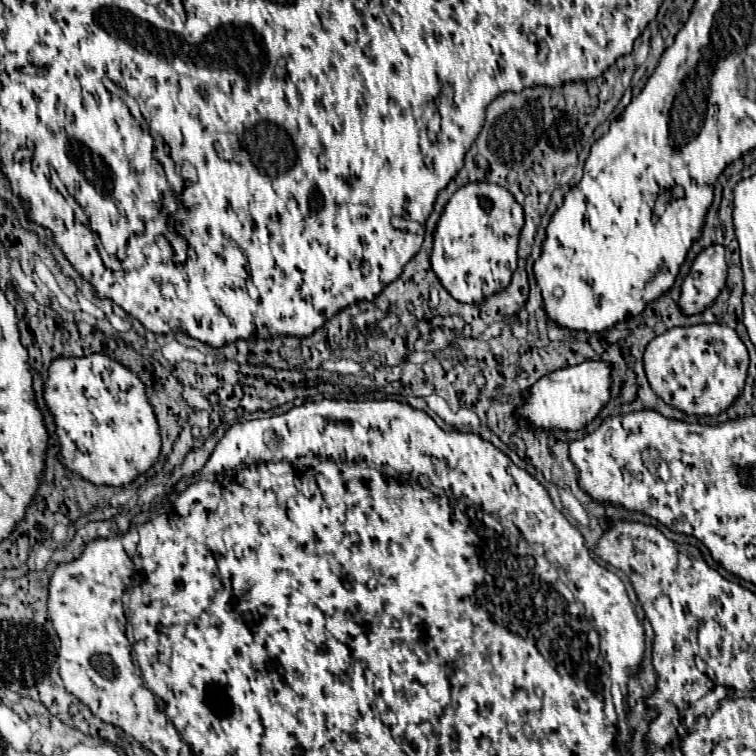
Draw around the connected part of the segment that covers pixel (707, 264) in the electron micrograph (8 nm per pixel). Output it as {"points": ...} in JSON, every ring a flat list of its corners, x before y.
{"points":[[711,244,707,246,693,262,683,288,679,306,685,314,699,314,713,300,725,286,727,278,727,262,725,262,725,246]]}

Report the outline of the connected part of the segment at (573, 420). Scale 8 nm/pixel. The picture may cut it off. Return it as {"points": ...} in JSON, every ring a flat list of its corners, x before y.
{"points":[[585,360,581,364,551,372,543,376,525,396,517,414,523,416,531,428,559,428,559,430,583,430,611,396,611,364,603,360]]}

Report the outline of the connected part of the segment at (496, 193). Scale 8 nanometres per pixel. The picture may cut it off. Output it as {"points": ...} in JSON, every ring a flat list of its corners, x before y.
{"points":[[489,182,461,186,447,202,433,232,431,266,435,276,443,288,463,304,479,304,491,294,505,290,517,268,517,242,521,228,523,208,508,190]]}

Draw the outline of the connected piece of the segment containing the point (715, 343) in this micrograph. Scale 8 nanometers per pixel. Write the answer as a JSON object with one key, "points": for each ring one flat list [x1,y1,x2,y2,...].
{"points":[[695,324,671,328,653,338,645,350,645,374,653,392,685,414,725,412,743,390,749,354,735,330,723,324]]}

